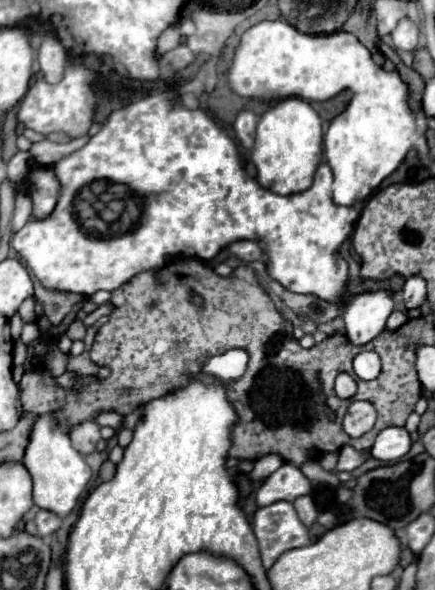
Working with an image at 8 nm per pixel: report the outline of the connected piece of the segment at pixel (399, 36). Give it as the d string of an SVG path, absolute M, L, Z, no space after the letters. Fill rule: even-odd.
M402 19L392 31L392 41L396 51L416 51L418 47L418 27L410 19Z

